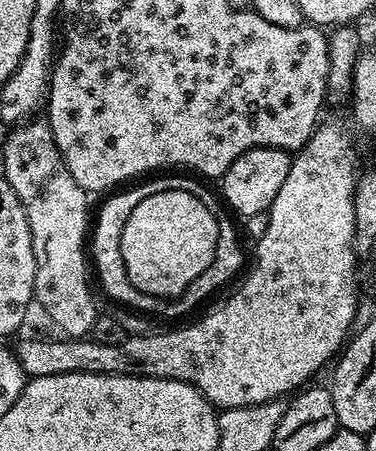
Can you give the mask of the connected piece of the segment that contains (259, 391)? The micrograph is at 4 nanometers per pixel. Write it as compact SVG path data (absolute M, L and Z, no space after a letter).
M319 124L306 146L297 150L291 160L288 179L284 179L268 210L268 227L264 235L257 238L254 266L234 297L228 298L219 309L212 310L203 321L194 321L183 329L170 329L167 333L149 331L142 336L127 336L126 341L119 345L105 345L76 337L66 337L62 341L30 337L16 345L20 367L27 378L69 373L170 377L197 387L219 410L268 403L285 398L285 393L301 390L317 369L324 368L326 364L329 366L339 356L355 328L354 317L358 314L360 300L358 289L354 286L357 165L358 149L354 146L353 135L342 125Z

